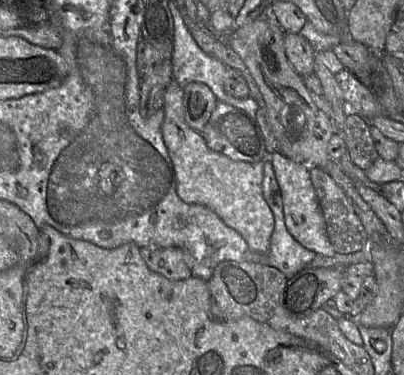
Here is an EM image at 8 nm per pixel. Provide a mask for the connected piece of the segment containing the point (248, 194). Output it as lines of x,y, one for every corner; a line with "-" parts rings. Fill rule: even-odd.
173,80
164,96
165,120
162,133
172,159
178,196
187,204
200,204
215,212
247,243
250,250
266,254
275,227
273,213
262,193
264,165
272,153
255,163
233,161
208,147
201,133
189,127
185,120
183,88

